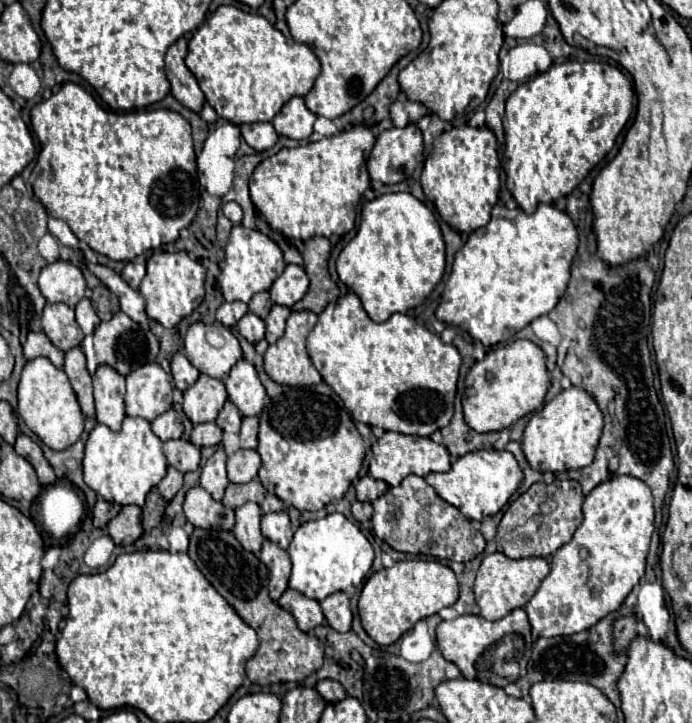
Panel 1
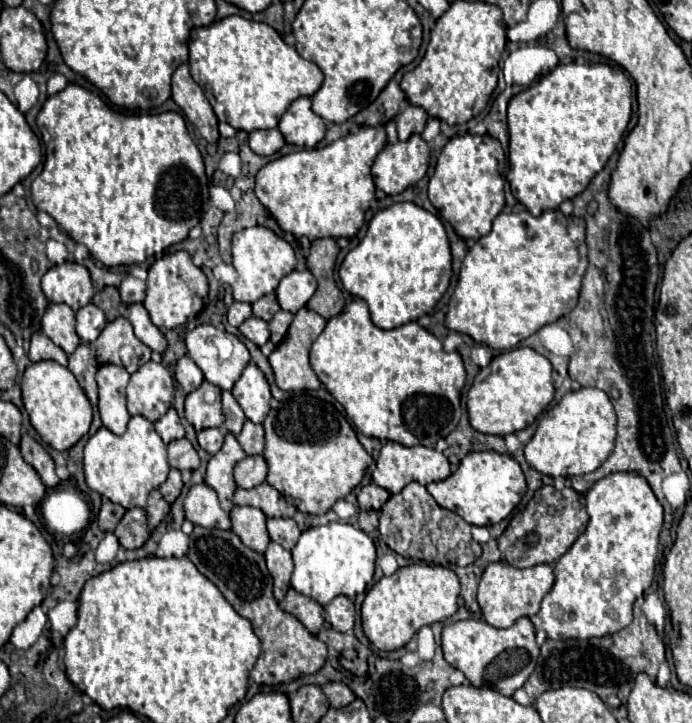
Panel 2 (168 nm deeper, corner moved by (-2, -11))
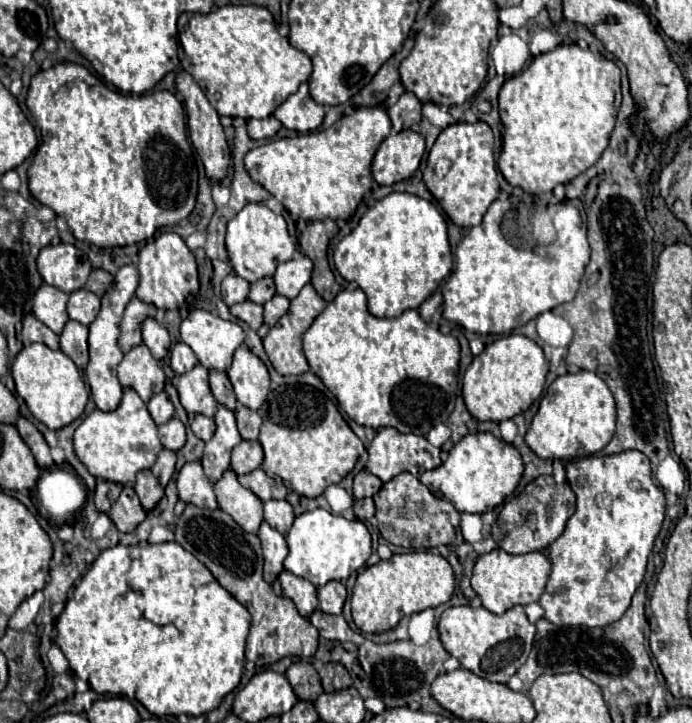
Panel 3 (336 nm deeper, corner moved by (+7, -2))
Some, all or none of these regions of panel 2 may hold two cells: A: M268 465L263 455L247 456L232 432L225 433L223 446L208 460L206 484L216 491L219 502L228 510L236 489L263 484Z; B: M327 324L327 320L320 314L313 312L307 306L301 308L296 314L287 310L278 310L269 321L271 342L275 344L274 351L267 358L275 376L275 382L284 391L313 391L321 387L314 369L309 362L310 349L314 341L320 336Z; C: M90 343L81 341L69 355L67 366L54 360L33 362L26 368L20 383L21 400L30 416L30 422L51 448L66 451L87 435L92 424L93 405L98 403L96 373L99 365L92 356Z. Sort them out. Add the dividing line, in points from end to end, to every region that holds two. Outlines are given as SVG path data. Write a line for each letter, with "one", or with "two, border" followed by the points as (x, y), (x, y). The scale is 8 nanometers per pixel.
A: two, border (246, 456), (235, 464), (232, 471), (233, 480), (238, 487)
B: two, border (294, 314), (285, 335), (275, 345)
C: two, border (67, 366), (67, 369), (93, 404)

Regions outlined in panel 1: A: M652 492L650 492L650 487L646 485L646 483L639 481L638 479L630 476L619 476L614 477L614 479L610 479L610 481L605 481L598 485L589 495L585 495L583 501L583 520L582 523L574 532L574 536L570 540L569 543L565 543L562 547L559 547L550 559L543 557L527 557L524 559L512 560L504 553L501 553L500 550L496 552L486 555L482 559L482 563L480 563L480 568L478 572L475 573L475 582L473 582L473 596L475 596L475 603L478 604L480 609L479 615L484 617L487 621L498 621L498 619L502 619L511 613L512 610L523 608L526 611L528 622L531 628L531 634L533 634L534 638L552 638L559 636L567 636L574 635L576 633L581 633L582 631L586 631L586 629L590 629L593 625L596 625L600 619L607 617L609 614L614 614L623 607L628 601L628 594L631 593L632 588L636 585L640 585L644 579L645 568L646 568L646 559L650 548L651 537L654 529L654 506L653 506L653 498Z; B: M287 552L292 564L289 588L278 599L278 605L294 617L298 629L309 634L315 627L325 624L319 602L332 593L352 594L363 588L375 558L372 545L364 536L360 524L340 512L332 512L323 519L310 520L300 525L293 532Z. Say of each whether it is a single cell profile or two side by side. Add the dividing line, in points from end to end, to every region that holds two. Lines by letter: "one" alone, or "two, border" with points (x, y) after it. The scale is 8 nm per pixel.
A: two, border (550, 559), (550, 570), (541, 580), (523, 608)
B: two, border (289, 588), (298, 590), (303, 595), (319, 601)

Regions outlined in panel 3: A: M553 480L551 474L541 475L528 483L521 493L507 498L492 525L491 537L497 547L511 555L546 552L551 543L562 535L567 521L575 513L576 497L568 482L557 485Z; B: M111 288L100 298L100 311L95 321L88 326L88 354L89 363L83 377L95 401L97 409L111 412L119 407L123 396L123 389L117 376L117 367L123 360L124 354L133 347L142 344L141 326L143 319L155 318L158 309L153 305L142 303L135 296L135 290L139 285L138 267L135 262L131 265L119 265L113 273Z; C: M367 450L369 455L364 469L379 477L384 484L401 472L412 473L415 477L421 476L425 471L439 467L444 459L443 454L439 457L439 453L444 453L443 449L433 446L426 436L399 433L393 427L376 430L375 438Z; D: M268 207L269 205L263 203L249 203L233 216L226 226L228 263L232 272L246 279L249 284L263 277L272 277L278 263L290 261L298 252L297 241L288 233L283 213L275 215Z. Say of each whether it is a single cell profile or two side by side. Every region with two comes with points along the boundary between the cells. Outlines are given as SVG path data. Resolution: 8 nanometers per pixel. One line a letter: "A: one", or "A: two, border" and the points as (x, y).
A: one
B: two, border (134, 295), (126, 303), (118, 323), (117, 345), (124, 353)
C: one
D: one

